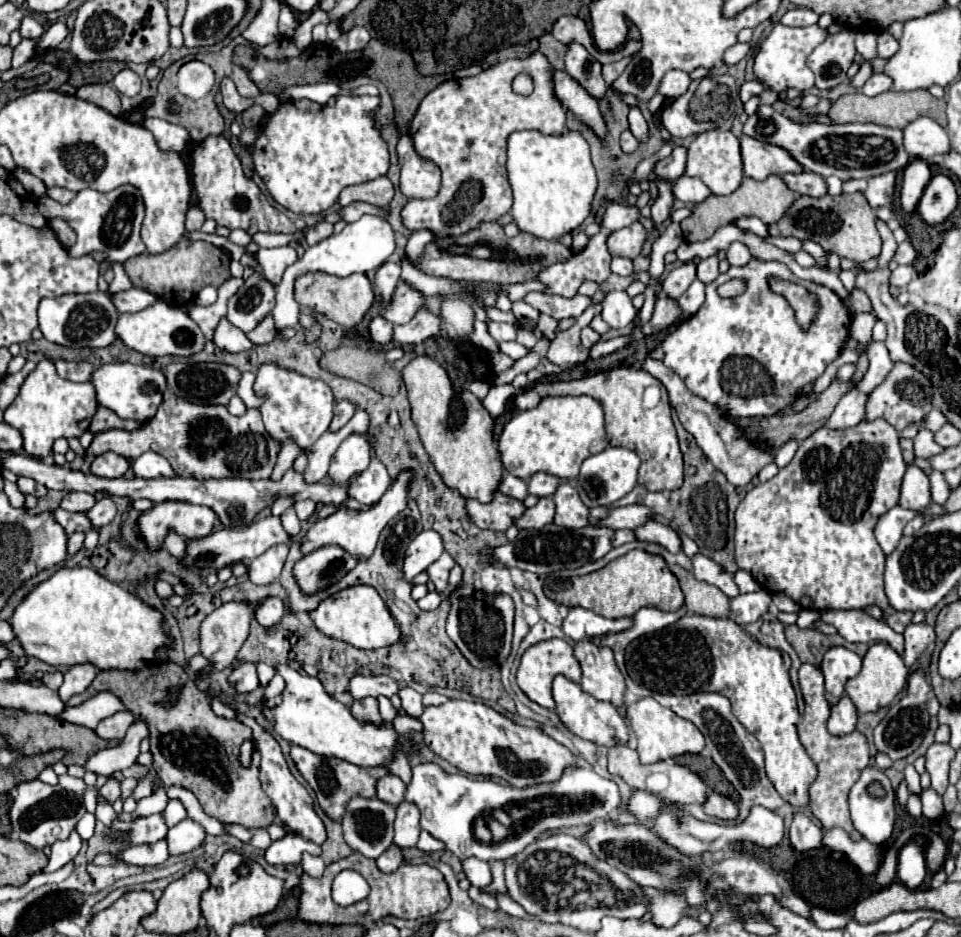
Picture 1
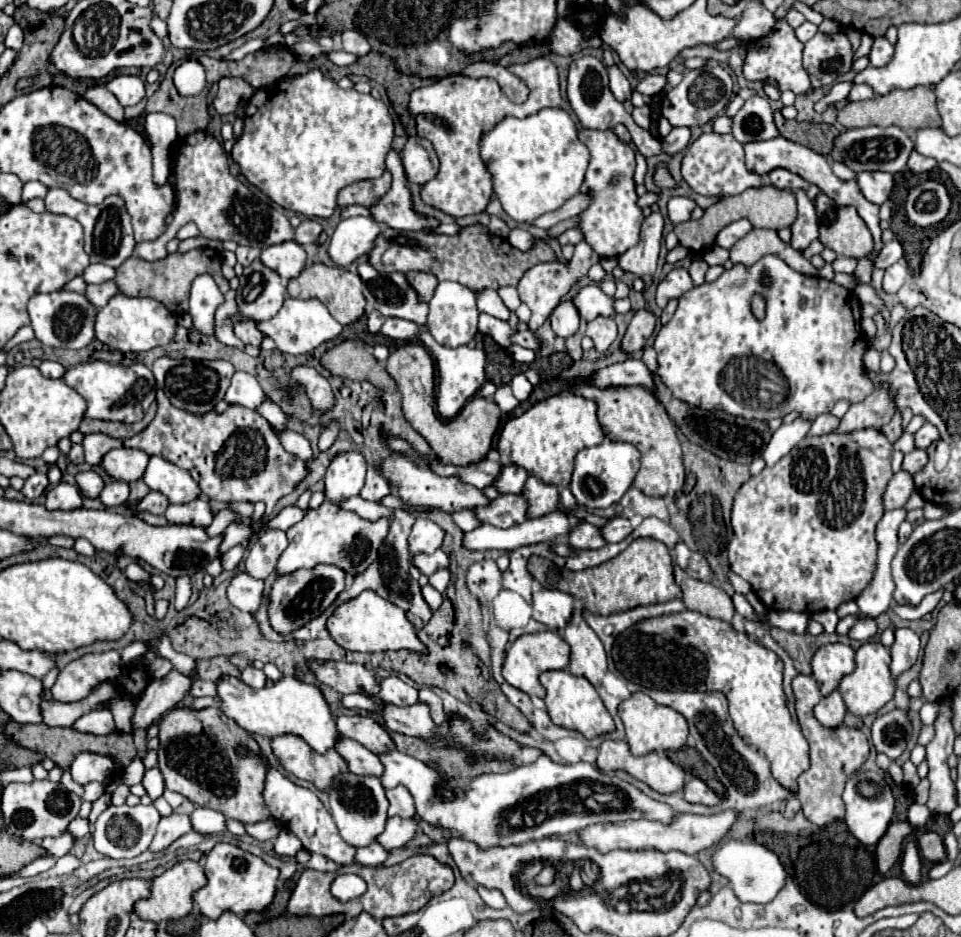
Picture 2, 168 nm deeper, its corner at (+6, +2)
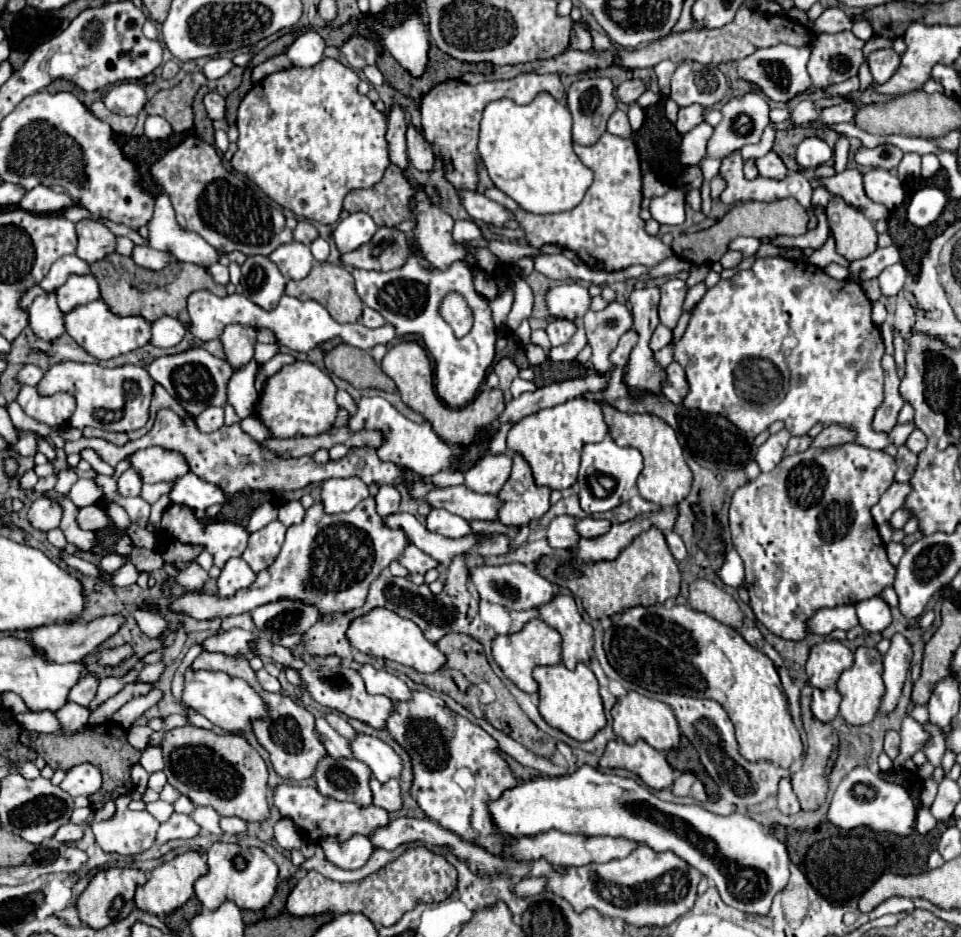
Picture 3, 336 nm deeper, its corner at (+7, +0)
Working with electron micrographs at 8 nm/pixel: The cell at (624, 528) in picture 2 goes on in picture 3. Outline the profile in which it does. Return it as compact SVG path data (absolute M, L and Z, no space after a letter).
M582 518L576 522L576 530L580 532L582 538L596 538L596 536L602 536L610 530L612 522L610 520L596 520L596 518Z

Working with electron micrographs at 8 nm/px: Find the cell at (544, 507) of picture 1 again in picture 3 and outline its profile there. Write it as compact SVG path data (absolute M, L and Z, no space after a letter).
M448 486L448 488L436 488L426 494L426 498L432 508L444 508L460 518L466 520L498 520L498 510L502 506L502 500L492 494L476 494L468 490L466 486Z

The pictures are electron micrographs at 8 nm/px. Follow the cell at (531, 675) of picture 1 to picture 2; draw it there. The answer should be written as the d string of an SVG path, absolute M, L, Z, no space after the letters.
M545 630L545 632L533 632L519 636L507 650L503 658L503 678L523 690L529 696L545 696L545 688L539 682L539 674L547 670L565 670L569 666L569 644L559 636L559 632Z

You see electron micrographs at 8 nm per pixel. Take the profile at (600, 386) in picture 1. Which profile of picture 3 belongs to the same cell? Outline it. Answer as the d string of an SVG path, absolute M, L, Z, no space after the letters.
M600 402L604 412L604 422L608 426L610 438L618 446L634 446L644 456L644 470L638 476L638 492L644 500L660 504L660 506L674 506L676 502L684 500L690 484L692 472L684 460L684 450L676 438L676 432L658 416L654 414L628 414L620 412L618 408L610 406L608 402Z

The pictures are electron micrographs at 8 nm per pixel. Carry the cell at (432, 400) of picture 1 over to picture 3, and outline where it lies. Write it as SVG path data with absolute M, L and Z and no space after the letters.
M400 342L394 348L388 350L388 354L382 360L382 370L396 382L398 392L402 396L402 402L412 408L416 414L424 416L426 422L430 422L432 430L438 434L438 438L450 446L470 446L476 438L476 434L498 420L498 416L504 410L504 398L498 388L488 390L484 388L468 406L464 408L450 408L446 406L438 396L434 396L434 384L432 384L432 366L428 360L426 350L416 342Z

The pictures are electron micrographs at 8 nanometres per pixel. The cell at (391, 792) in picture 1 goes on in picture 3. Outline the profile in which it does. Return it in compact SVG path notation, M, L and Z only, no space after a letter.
M316 718L316 728L318 728L318 734L320 734L320 738L322 738L322 742L324 742L324 746L326 746L328 754L332 758L336 758L336 760L340 760L340 758L354 758L354 754L350 750L350 742L344 736L340 736L326 722L326 718Z

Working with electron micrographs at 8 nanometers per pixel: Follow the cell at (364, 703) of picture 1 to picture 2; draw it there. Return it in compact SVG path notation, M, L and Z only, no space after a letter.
M343 714L343 716L337 716L335 724L343 736L361 742L373 754L379 754L387 748L395 748L387 730L379 722L375 722L371 716Z

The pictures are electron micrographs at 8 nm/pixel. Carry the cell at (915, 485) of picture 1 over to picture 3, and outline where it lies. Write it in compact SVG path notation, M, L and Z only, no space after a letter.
M892 482L888 486L888 490L880 496L878 504L872 508L872 516L874 516L874 522L880 524L880 522L886 522L890 520L890 516L902 508L906 496L910 494L912 486L908 482Z

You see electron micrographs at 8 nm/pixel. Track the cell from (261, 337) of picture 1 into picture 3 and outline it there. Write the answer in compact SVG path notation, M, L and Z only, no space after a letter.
M232 324L224 330L220 336L226 352L226 360L232 364L232 368L238 368L240 364L248 364L254 356L254 344L256 344L256 330L242 324Z

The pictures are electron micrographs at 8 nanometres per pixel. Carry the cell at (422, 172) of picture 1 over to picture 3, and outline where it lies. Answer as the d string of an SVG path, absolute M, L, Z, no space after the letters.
M408 126L406 142L408 142L408 158L412 166L420 172L430 172L434 166L434 150L424 140L422 132L418 132L414 126Z

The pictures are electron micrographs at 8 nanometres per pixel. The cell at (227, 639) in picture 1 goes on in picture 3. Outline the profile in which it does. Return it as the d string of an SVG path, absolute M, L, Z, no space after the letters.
M84 762L70 768L60 786L70 796L90 796L100 788L100 784L102 784L102 778L98 778L98 768L94 764Z

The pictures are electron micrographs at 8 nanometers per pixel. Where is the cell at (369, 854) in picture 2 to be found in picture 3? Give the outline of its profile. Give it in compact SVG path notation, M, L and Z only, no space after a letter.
M356 834L346 844L344 842L342 844L340 842L324 842L322 850L332 864L346 868L346 870L356 870L368 862L368 858L374 852L374 844L366 836Z

